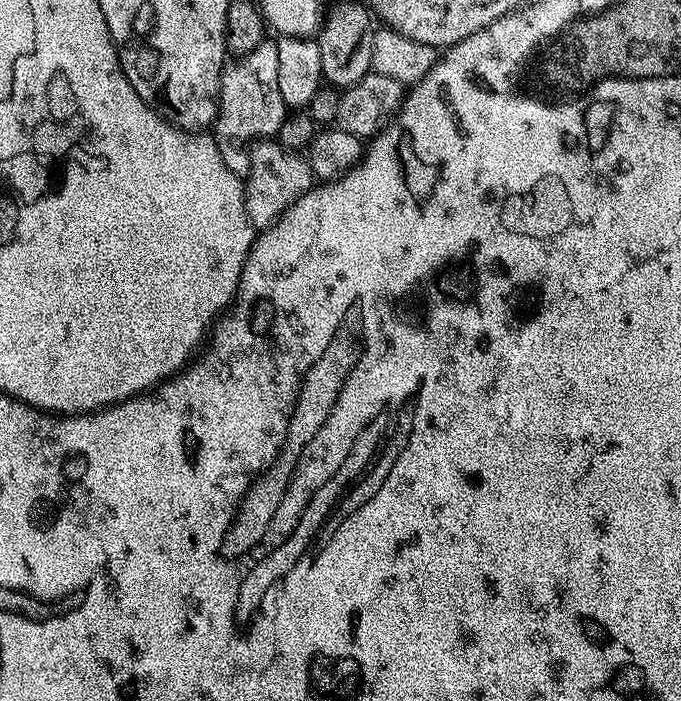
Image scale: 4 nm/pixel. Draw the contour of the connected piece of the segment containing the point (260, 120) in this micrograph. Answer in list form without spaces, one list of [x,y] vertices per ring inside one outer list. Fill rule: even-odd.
[[[275,43],[259,44],[250,54],[229,63],[220,84],[214,139],[226,170],[241,178],[248,175],[253,145],[275,137],[286,119],[282,94],[278,90],[278,50]]]

